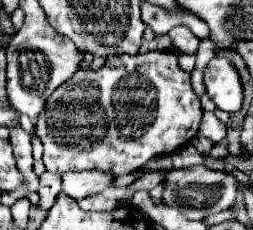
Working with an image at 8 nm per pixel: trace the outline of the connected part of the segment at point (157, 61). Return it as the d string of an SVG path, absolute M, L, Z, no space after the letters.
M144 53L144 55L114 55L98 71L80 69L62 83L46 101L46 109L38 115L36 135L44 145L46 171L106 171L128 175L140 169L156 155L170 155L186 145L198 133L202 119L200 99L194 95L190 75L178 67L174 53Z

